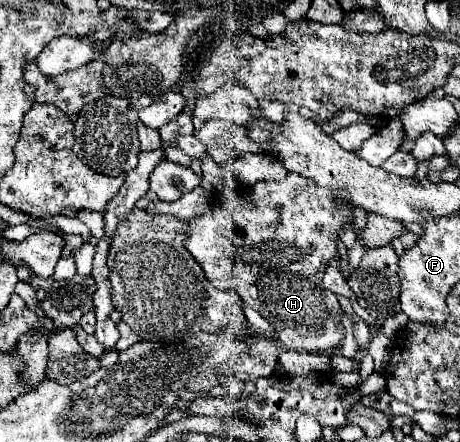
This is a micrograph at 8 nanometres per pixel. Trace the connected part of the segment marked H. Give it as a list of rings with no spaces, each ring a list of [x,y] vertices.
[[[288,173],[284,181],[258,181],[252,187],[236,189],[236,185],[230,183],[218,193],[216,203],[208,213],[200,215],[200,219],[188,221],[184,247],[202,267],[208,281],[216,289],[236,291],[242,301],[266,317],[284,349],[322,353],[338,347],[344,339],[344,329],[338,317],[340,303],[336,295],[322,285],[328,261],[338,253],[334,241],[338,231],[344,223],[352,227],[352,205],[344,201],[346,207],[336,207],[334,199],[336,195],[332,191],[316,187],[316,183],[302,175]]]

